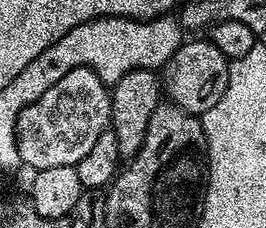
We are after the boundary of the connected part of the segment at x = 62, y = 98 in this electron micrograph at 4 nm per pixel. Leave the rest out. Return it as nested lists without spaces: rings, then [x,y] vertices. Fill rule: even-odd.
[[[78,67],[62,75],[62,79],[58,79],[50,91],[38,95],[38,99],[34,99],[34,103],[30,103],[18,115],[18,155],[32,171],[46,167],[76,166],[90,152],[90,147],[98,143],[98,135],[109,132],[111,124],[112,94],[109,86],[98,79],[93,69]]]

